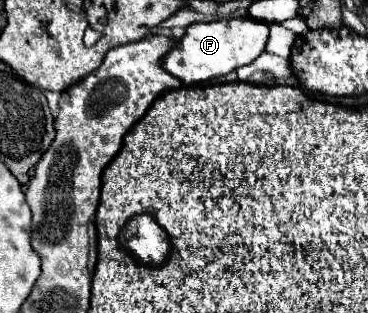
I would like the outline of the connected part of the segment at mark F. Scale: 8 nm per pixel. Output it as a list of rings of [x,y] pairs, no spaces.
[[[250,16],[190,24],[186,28],[184,38],[164,58],[164,68],[176,78],[180,78],[184,84],[206,82],[218,76],[226,76],[238,66],[254,62],[264,52],[266,42],[268,42],[268,24],[258,22]]]

